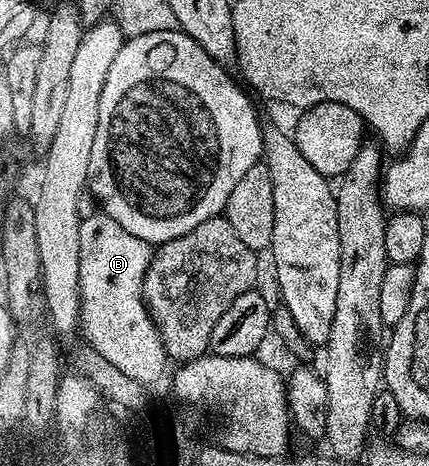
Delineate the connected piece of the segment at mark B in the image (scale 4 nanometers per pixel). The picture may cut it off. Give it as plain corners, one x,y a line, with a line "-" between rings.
101,212
85,215
79,221
78,231
82,245
80,334
108,364
120,368
124,376
143,384
160,381
168,365
166,349
142,299
144,276
152,257
151,243
132,236
132,232
124,232
116,220

